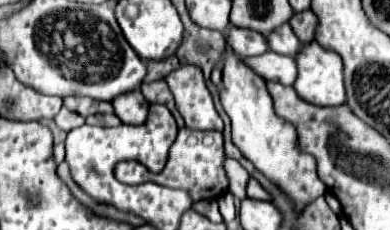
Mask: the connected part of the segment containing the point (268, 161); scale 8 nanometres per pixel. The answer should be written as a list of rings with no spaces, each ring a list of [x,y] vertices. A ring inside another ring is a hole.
[[[225,46],[221,62],[223,62],[223,84],[219,92],[223,110],[231,118],[233,142],[243,152],[243,156],[249,158],[259,168],[259,172],[269,176],[271,182],[281,186],[281,190],[285,190],[301,210],[305,204],[325,194],[327,190],[327,186],[317,176],[315,158],[299,152],[295,126],[275,116],[265,80],[257,76],[257,72],[253,72],[249,66],[245,66],[245,62],[239,56],[235,56],[229,46]]]

